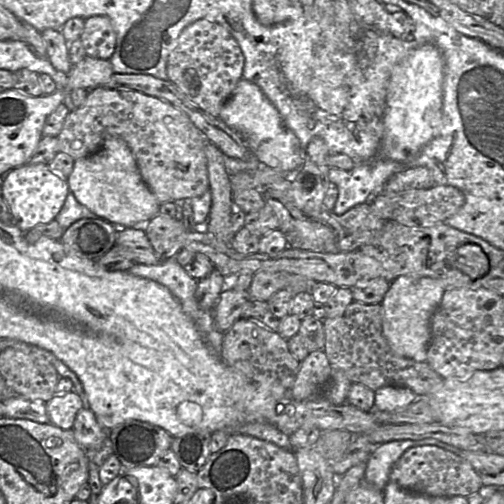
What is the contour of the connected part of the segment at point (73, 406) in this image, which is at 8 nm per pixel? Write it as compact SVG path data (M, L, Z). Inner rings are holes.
M74 391L55 395L46 404L50 422L63 430L73 429L76 415L85 407L85 399Z

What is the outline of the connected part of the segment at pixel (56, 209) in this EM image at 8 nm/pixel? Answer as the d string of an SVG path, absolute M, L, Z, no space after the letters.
M47 164L17 167L4 176L2 184L2 197L10 208L15 224L25 233L39 224L47 224L56 219L69 192L67 179Z

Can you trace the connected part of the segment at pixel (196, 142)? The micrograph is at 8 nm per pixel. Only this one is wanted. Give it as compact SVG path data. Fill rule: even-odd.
M96 87L89 90L84 103L69 111L58 138L58 150L74 160L90 156L100 150L109 137L120 137L130 147L139 172L160 204L173 200L194 198L209 189L205 144L208 141L203 132L195 126L183 111L173 105L138 91L117 90Z

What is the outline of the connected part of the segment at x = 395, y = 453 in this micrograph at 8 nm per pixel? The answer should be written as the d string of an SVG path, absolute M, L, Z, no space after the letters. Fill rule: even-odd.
M436 439L423 440L393 440L376 445L366 461L363 482L371 487L383 491L390 481L389 474L392 467L409 448L417 446L437 446L441 449L454 450L454 447Z

